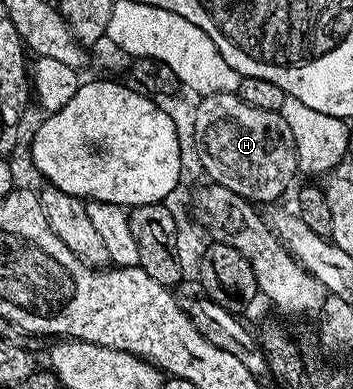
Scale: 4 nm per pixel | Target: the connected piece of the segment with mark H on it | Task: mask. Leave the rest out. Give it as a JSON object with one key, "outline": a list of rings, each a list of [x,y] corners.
{"outline":[[[239,93],[203,95],[198,104],[194,136],[205,175],[213,183],[225,186],[253,204],[261,204],[260,202],[272,204],[280,200],[280,197],[287,192],[292,177],[298,174],[294,138],[283,116],[275,110],[254,108],[250,104],[241,102]]]}

